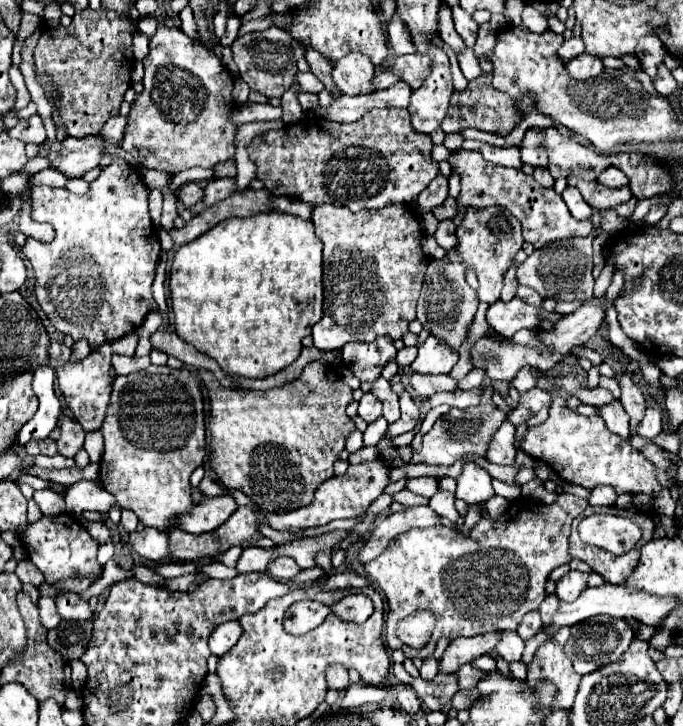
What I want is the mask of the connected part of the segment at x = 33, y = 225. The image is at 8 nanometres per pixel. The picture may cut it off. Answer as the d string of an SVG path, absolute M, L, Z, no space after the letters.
M22 214L20 216L20 220L18 220L18 230L22 232L22 234L26 234L26 236L30 236L30 238L34 238L34 240L38 240L38 242L52 242L54 240L54 236L56 236L56 232L54 232L54 228L50 226L50 224L42 224L42 222L36 222L36 220L32 220L30 218L30 214Z

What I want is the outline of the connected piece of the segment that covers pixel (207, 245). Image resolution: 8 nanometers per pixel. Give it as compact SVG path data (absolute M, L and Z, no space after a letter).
M276 210L216 224L198 240L176 250L170 270L170 300L174 332L214 358L224 372L242 378L266 378L284 370L300 356L302 338L322 318L322 242L314 234L314 224Z

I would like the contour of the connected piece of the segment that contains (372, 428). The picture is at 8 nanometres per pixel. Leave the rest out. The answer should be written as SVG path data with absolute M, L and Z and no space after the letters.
M380 418L378 422L368 424L368 428L364 432L364 446L376 446L380 442L382 434L386 432L386 428L388 428L388 422L384 418Z

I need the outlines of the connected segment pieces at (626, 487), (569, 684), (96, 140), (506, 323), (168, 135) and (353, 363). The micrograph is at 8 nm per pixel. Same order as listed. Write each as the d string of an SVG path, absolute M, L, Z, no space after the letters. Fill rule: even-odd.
M548 390L552 396L550 416L544 424L528 428L520 442L520 450L532 456L538 462L548 464L562 480L570 484L584 486L586 490L596 488L598 484L608 484L616 494L646 494L658 498L662 486L656 478L656 468L650 460L640 456L628 440L612 434L599 415L580 416L566 406L564 392Z
M548 640L538 646L532 662L528 664L526 684L534 688L536 680L550 680L558 688L554 708L570 708L574 704L582 676L576 674L572 660L564 652L564 646Z
M100 134L82 140L66 136L64 142L52 144L48 152L50 166L68 174L70 178L78 178L86 170L100 164L104 156L104 148L106 148L106 140Z
M512 298L510 302L498 300L486 312L486 320L488 320L490 328L496 330L504 338L512 338L512 334L516 330L540 326L542 318L548 318L548 320L556 322L562 316L556 314L556 312L550 314L546 310L540 310L540 314L536 314L536 308L524 304L520 298Z
M160 24L156 34L150 38L150 52L144 58L144 90L142 94L138 94L136 104L128 114L128 124L120 146L128 154L132 154L132 158L144 168L154 168L166 174L178 174L192 166L212 168L218 162L234 158L238 124L234 124L230 118L236 106L232 98L232 86L234 86L232 74L226 70L226 66L214 52L210 52L198 40L190 38L182 28ZM140 148L146 148L150 154L142 158L138 154Z
M380 336L374 342L354 342L342 348L342 364L360 380L376 382L382 368L396 358L396 346L390 336Z

